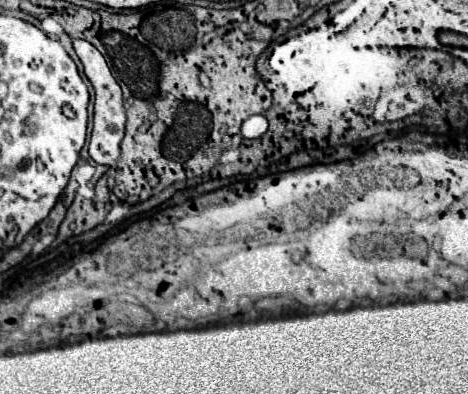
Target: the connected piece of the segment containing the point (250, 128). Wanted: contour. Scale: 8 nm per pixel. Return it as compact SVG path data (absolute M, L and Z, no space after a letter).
M250 116L242 124L242 136L248 140L260 138L268 130L268 120L264 116Z

